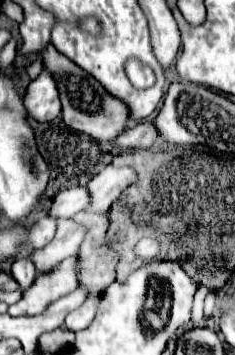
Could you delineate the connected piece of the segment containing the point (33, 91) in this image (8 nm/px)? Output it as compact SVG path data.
M41 72L23 94L23 104L27 114L37 122L51 122L61 112L59 92L55 88L53 76L49 72Z

